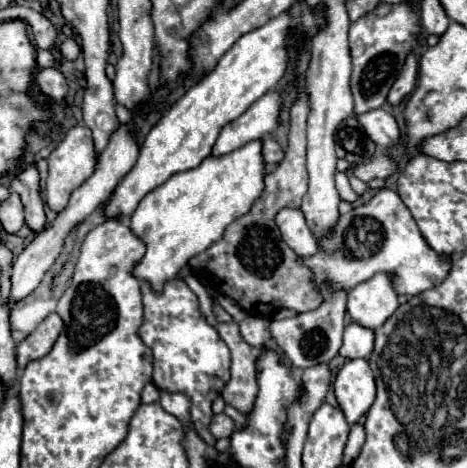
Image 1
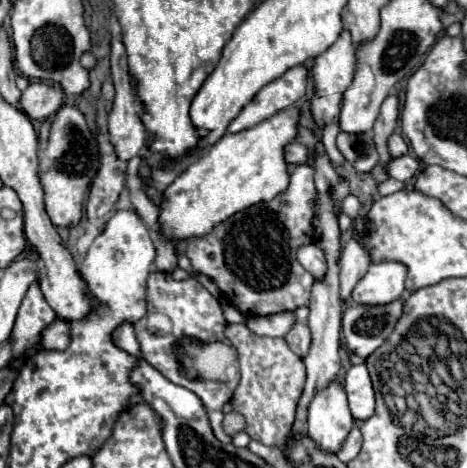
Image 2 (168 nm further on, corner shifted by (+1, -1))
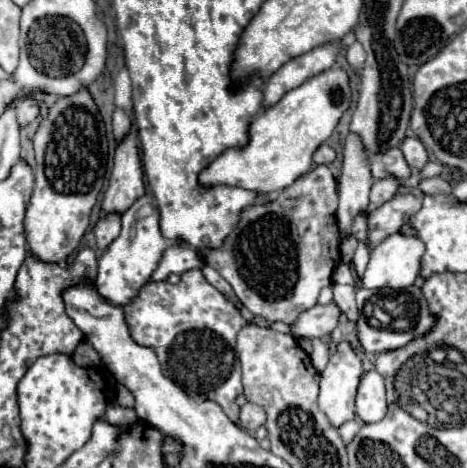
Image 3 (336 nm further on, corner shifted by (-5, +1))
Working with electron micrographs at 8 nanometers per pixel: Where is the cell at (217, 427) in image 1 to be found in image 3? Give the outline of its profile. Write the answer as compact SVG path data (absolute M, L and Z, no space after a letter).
M246 403L240 411L240 427L244 427L248 433L254 433L260 425L266 421L266 411L262 411L256 403Z

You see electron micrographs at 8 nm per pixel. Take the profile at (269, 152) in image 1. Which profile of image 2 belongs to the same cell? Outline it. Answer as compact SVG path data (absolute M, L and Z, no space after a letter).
M288 143L284 147L284 159L288 165L298 165L298 163L306 163L310 157L310 151L300 145L300 143Z

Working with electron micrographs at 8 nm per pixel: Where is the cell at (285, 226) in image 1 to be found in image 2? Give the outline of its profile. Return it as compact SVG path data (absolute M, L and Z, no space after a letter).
M302 245L298 249L298 261L300 265L310 271L314 277L322 277L326 273L326 261L324 253L316 245Z

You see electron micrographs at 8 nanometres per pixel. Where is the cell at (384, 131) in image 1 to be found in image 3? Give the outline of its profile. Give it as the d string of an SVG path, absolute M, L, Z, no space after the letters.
M406 137L406 139L402 141L402 147L400 147L400 149L404 151L404 157L406 157L406 161L408 161L408 165L410 165L412 169L422 169L422 167L428 163L428 151L426 151L426 147L422 145L420 139L416 139L416 137Z

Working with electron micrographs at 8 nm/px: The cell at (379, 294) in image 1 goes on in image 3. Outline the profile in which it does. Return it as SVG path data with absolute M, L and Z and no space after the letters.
M398 229L396 233L390 233L372 253L368 269L362 277L364 287L368 289L380 289L380 287L390 287L390 289L404 289L414 283L418 271L420 271L420 259L424 255L424 243L416 235L416 231L408 229Z

